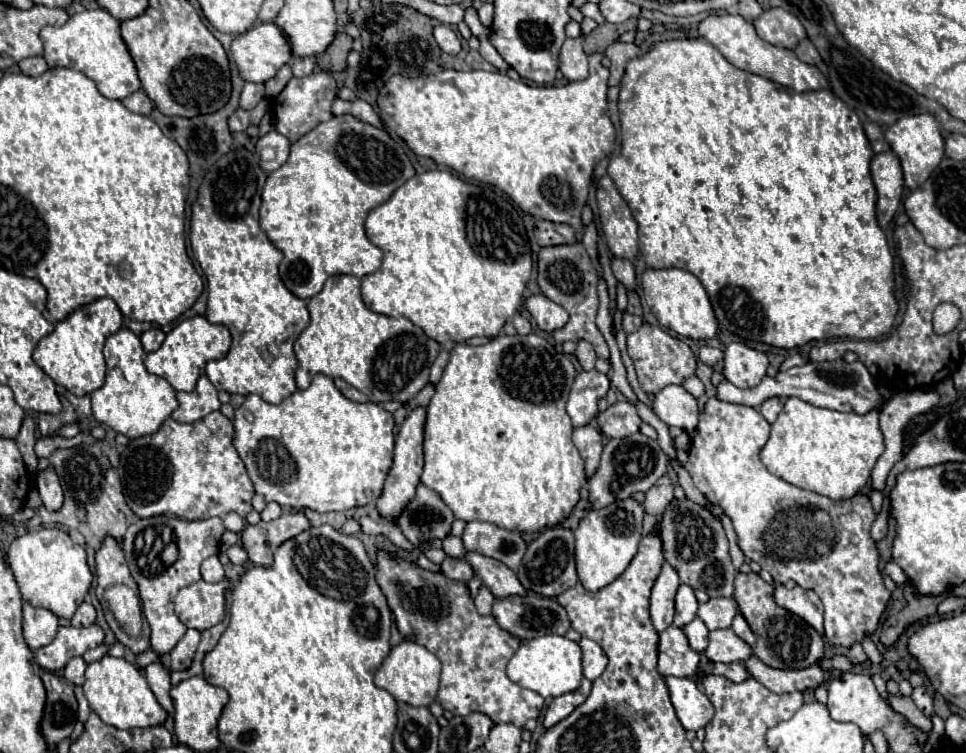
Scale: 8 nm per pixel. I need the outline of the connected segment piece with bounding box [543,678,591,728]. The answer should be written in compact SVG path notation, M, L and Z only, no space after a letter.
M583 678L583 684L581 684L577 690L553 698L553 702L551 702L549 708L547 708L545 720L543 720L545 728L555 726L555 724L561 722L565 716L569 716L579 704L585 702L585 698L589 696L589 692L591 692L591 682L589 682L587 678Z

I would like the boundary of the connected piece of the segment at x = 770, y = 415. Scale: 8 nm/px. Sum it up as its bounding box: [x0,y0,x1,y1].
[759,398,783,424]

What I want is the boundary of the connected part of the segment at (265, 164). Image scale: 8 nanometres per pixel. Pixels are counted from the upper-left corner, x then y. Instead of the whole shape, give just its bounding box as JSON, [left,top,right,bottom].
[256,130,291,172]

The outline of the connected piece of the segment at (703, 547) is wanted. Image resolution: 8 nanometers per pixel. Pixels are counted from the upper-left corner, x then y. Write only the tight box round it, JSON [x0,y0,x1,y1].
[659,498,735,598]

